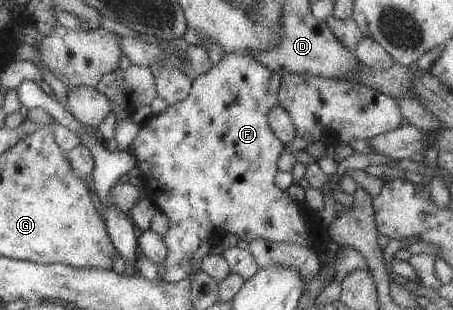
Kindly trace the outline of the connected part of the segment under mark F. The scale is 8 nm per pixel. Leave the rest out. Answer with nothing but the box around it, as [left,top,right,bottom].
[129,53,317,282]

